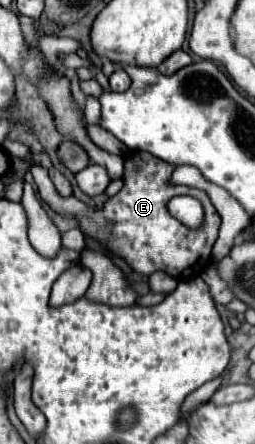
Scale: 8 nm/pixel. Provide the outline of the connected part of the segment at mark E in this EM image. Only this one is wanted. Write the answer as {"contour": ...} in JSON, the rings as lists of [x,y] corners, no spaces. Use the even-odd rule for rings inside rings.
{"contour":[[[129,151],[125,155],[125,173],[123,173],[121,191],[109,197],[103,209],[91,209],[89,205],[83,205],[75,197],[59,197],[47,169],[41,169],[39,165],[31,167],[31,174],[40,198],[53,211],[73,217],[79,223],[85,237],[93,237],[107,251],[121,257],[135,273],[151,275],[155,271],[163,271],[175,279],[191,279],[191,277],[199,277],[211,263],[211,249],[219,235],[221,217],[203,191],[183,185],[173,185],[171,173],[173,173],[173,165],[153,157],[151,153]],[[173,195],[193,195],[195,199],[201,201],[205,217],[199,229],[189,229],[169,215],[165,203]],[[143,229],[149,237],[143,237]]]}

